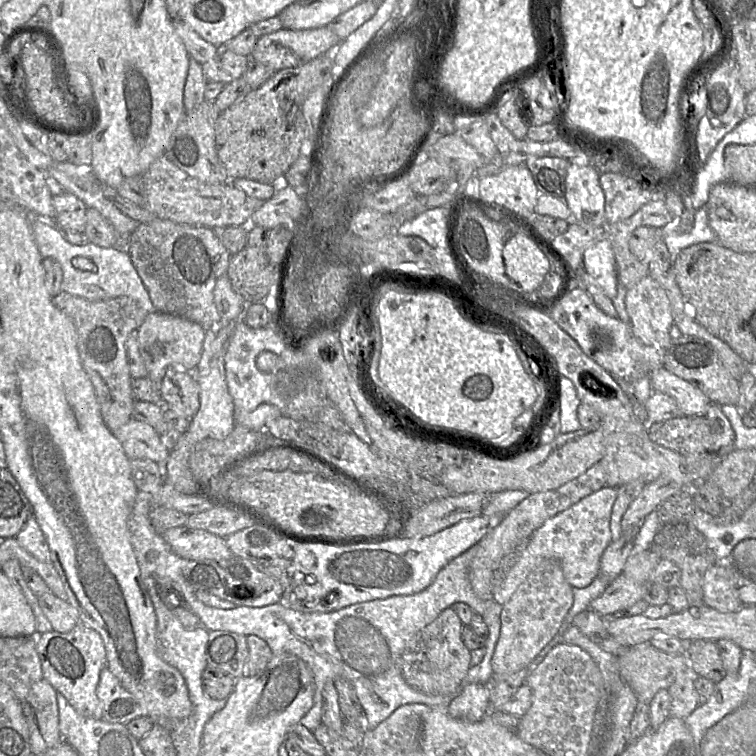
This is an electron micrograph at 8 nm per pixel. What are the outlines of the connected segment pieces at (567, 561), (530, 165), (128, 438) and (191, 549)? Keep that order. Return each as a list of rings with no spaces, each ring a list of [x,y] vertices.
[[[604,486],[546,520],[520,548],[520,554],[504,580],[493,587],[493,600],[501,605],[507,603],[528,575],[547,559],[559,561],[565,580],[573,588],[590,585],[600,574],[601,556],[612,541],[610,520],[616,497],[617,488]]]
[[[529,156],[524,163],[540,194],[564,198],[565,177],[570,160],[550,156]]]
[[[131,418],[112,432],[130,460],[149,459],[163,464],[170,455],[169,440],[144,422]]]
[[[188,526],[174,527],[162,534],[172,551],[188,560],[224,560],[233,556],[225,538]]]

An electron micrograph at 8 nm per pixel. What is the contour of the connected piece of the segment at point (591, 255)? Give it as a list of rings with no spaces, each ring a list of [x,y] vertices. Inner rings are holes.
[[[604,238],[589,246],[584,251],[583,260],[585,271],[597,281],[610,299],[614,299],[617,294],[618,275],[610,241]]]

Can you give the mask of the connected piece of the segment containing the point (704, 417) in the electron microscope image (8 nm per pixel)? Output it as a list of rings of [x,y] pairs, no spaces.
[[[711,403],[700,414],[679,416],[648,424],[649,438],[666,448],[676,451],[685,458],[723,459],[734,447],[735,433],[720,405]]]

